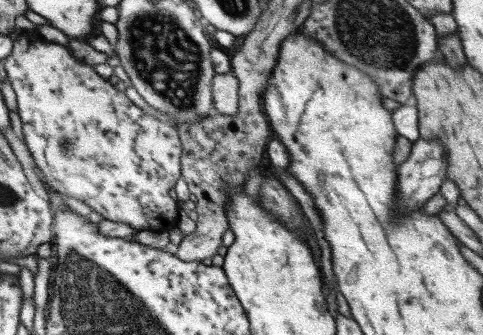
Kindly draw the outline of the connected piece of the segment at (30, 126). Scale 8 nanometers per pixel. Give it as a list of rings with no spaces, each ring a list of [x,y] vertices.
[[[20,33],[19,38],[12,41],[12,51],[5,57],[3,66],[6,78],[11,84],[11,88],[16,96],[16,112],[21,120],[21,130],[23,140],[27,145],[27,150],[33,157],[33,163],[43,174],[44,184],[54,190],[60,196],[67,196],[79,200],[88,206],[89,209],[101,215],[105,220],[128,224],[135,230],[163,231],[177,227],[177,202],[169,196],[169,190],[174,188],[175,181],[180,179],[180,154],[181,144],[176,133],[176,126],[172,123],[160,121],[149,112],[141,111],[133,105],[125,93],[117,91],[107,79],[102,78],[93,71],[93,66],[87,65],[78,60],[68,49],[57,43],[40,40],[36,34]]]

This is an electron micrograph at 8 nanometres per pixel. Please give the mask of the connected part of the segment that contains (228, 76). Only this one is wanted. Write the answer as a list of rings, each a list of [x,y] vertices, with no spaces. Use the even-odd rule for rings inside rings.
[[[230,71],[215,73],[211,79],[211,98],[214,112],[233,116],[238,107],[238,80]]]

